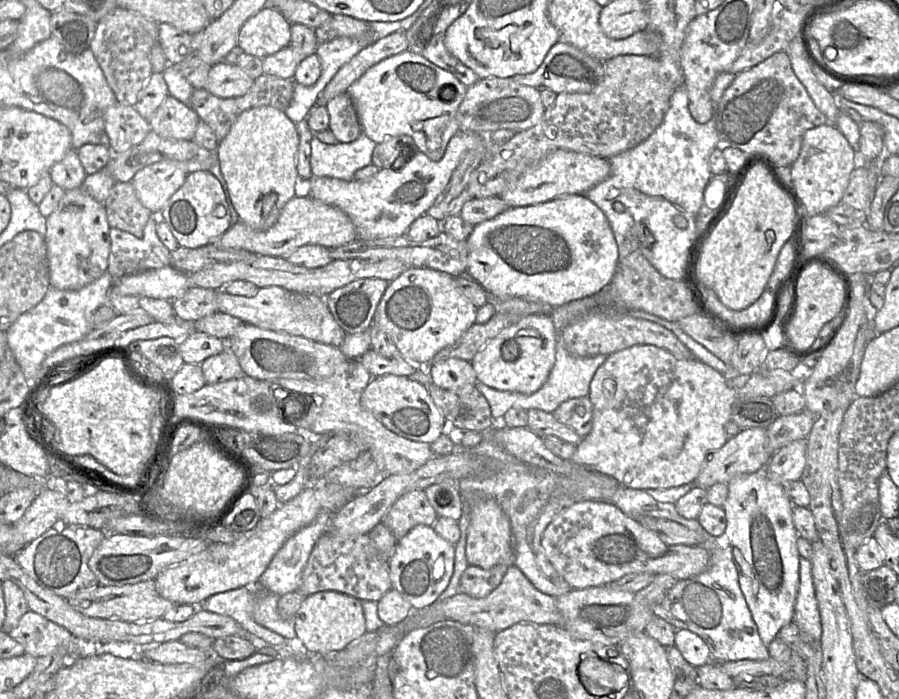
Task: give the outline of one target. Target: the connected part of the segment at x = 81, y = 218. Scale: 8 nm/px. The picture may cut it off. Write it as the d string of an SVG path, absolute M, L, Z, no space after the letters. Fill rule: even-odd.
M81 187L65 191L57 208L47 218L46 227L44 240L47 247L50 286L60 290L79 290L107 271L110 226L105 206Z

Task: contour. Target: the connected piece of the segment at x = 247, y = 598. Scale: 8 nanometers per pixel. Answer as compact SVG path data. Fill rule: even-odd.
M259 582L257 586L244 586L214 594L195 607L233 618L246 631L256 635L270 645L285 644L288 639L259 625L253 619L254 589L261 589Z

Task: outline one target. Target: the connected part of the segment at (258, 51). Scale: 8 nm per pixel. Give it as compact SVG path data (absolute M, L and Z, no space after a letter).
M270 5L250 17L238 35L240 51L260 59L276 54L290 42L291 23Z

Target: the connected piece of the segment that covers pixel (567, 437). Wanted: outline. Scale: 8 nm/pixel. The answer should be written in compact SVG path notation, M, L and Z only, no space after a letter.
M531 409L527 411L527 416L527 428L539 437L554 436L576 446L582 441L573 429L558 421L553 413Z

